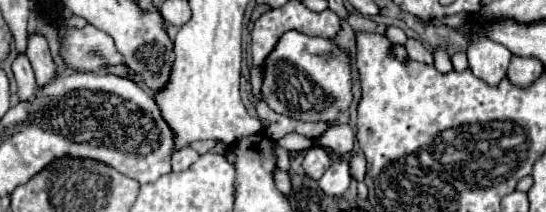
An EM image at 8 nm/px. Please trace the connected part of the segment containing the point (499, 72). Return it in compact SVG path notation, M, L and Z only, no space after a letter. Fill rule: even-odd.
M486 37L470 41L468 47L468 65L476 77L486 81L488 85L498 85L500 79L506 77L508 63L512 53L504 49L504 45L494 43Z

